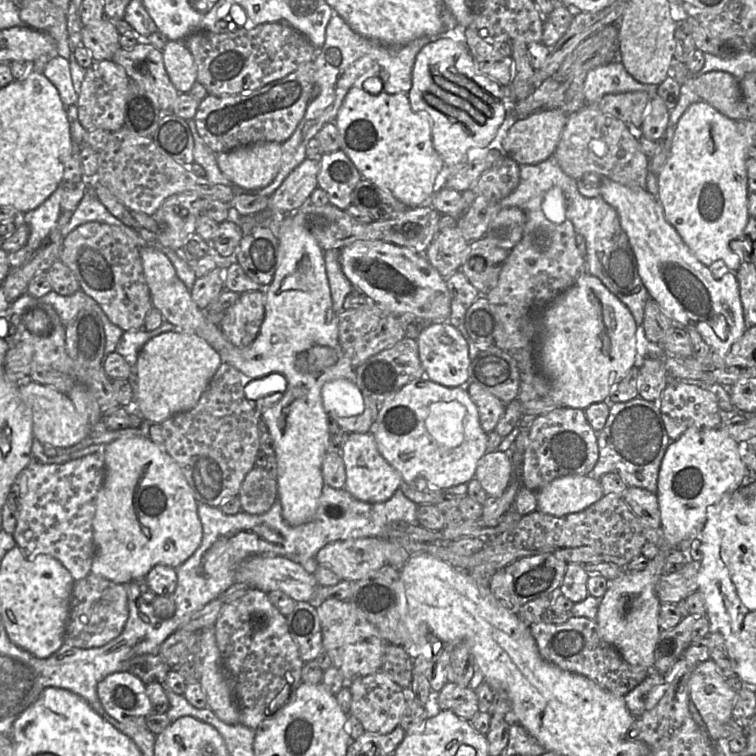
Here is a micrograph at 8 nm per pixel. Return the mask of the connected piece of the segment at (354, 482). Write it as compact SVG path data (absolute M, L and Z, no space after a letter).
M351 433L342 445L342 458L346 471L345 489L354 498L367 503L380 503L390 499L403 482L400 473L380 454L372 433Z

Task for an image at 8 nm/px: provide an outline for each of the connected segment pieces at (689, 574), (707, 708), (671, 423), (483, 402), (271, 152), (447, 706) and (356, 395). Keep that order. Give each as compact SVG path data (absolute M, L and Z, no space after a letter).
M689 561L679 571L661 575L655 591L660 603L677 604L690 594L698 592L697 574L699 562Z
M707 660L696 665L689 683L689 700L695 705L705 725L707 736L711 741L721 738L722 726L732 718L737 692L726 683L714 661Z
M679 380L676 383L669 383L660 396L658 407L671 441L676 440L692 427L699 430L718 428L722 420L722 411L716 396L707 389L689 381Z
M475 383L469 384L467 392L477 406L482 429L486 433L494 431L504 415L505 404Z
M257 142L217 153L222 173L245 189L259 189L276 177L282 160L282 143Z
M447 682L439 691L438 706L469 722L479 712L478 697L474 689L455 682Z
M336 379L322 388L323 407L329 417L353 417L364 411L364 396L355 383L347 379Z

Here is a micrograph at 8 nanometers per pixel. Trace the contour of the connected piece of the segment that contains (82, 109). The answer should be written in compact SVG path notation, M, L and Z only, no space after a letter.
M94 60L92 65L86 69L76 103L78 120L86 131L102 129L114 132L124 127L129 83L130 78L125 69L113 60Z

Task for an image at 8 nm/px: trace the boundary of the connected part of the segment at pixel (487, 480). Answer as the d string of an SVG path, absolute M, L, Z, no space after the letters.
M508 452L486 453L478 462L475 477L488 496L501 496L513 480L513 465Z

